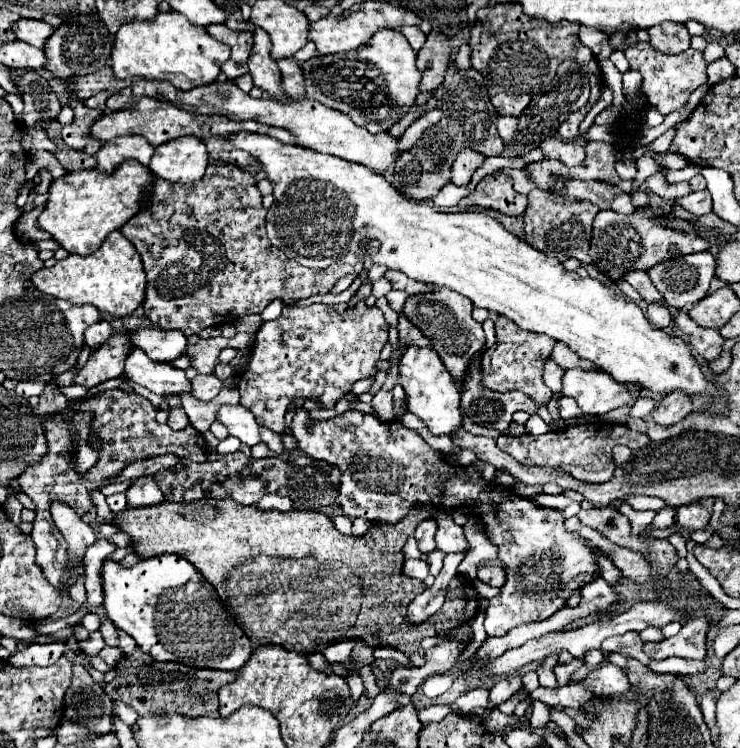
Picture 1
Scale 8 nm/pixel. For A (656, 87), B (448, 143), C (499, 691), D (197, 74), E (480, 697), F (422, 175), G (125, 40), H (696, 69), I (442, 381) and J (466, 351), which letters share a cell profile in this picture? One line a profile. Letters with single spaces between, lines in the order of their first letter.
A H
B F
C
D G
E
I
J

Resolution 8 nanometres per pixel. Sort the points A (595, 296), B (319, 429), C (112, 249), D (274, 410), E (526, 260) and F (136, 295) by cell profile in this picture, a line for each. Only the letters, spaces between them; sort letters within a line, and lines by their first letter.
A E
B
C F
D

